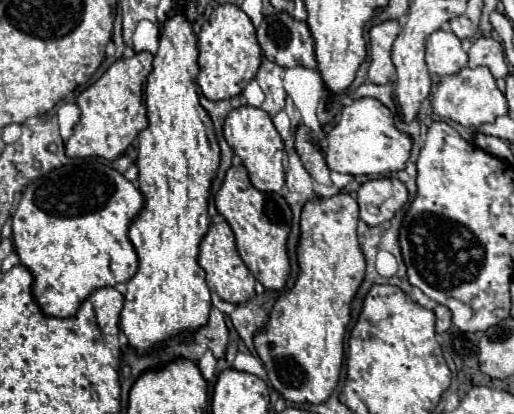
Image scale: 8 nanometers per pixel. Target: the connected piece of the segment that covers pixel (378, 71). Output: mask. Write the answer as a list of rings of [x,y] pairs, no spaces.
[[[386,20],[370,28],[370,68],[368,80],[374,84],[386,84],[394,76],[394,64],[390,60],[392,42],[400,32],[398,20]]]

